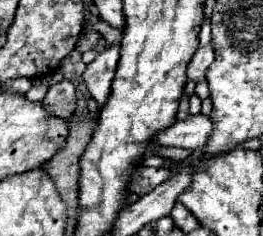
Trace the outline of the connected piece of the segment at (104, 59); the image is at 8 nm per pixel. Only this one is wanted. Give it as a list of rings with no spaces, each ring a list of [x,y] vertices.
[[[114,42],[112,46],[106,46],[98,52],[98,56],[86,66],[84,72],[84,84],[90,92],[90,96],[102,106],[110,96],[112,78],[116,74],[118,58],[120,58],[120,42]]]

